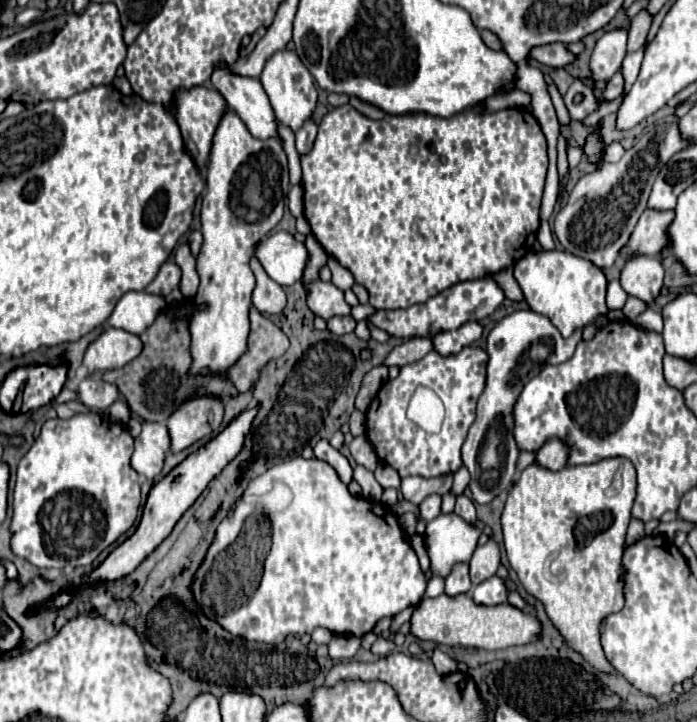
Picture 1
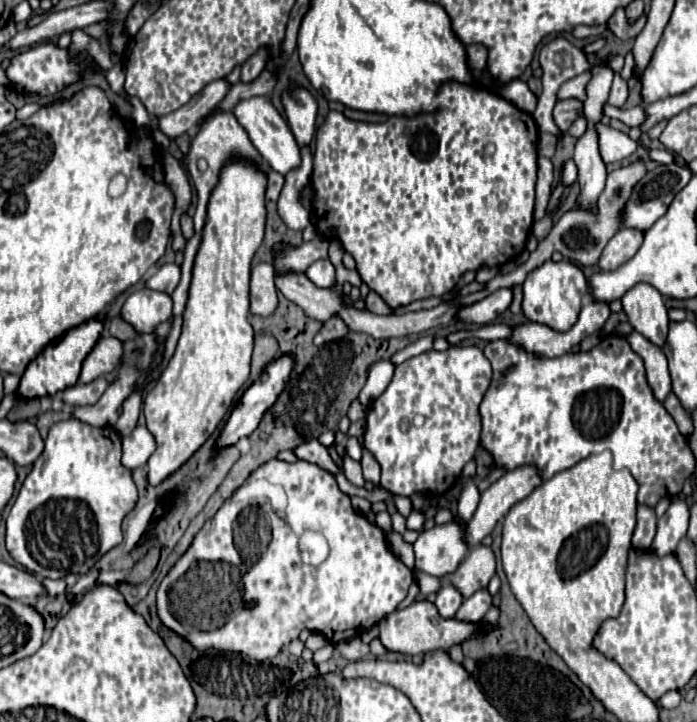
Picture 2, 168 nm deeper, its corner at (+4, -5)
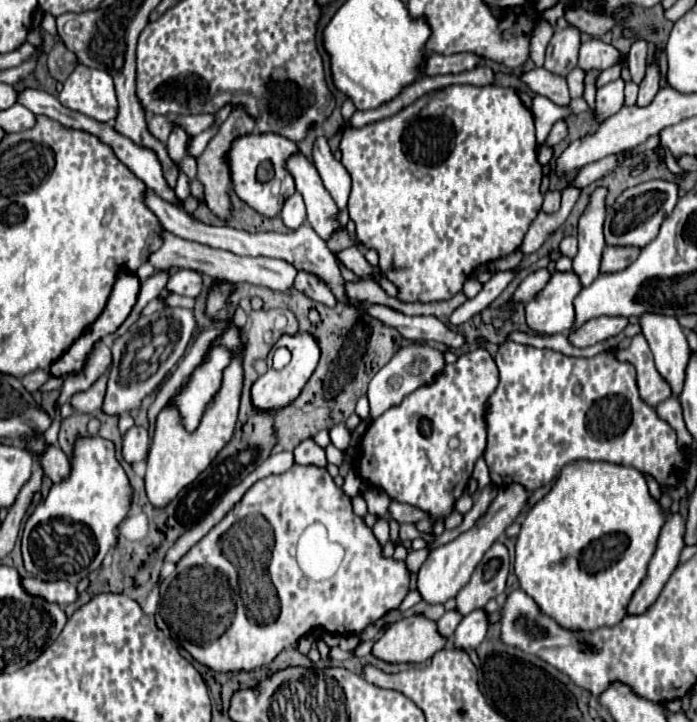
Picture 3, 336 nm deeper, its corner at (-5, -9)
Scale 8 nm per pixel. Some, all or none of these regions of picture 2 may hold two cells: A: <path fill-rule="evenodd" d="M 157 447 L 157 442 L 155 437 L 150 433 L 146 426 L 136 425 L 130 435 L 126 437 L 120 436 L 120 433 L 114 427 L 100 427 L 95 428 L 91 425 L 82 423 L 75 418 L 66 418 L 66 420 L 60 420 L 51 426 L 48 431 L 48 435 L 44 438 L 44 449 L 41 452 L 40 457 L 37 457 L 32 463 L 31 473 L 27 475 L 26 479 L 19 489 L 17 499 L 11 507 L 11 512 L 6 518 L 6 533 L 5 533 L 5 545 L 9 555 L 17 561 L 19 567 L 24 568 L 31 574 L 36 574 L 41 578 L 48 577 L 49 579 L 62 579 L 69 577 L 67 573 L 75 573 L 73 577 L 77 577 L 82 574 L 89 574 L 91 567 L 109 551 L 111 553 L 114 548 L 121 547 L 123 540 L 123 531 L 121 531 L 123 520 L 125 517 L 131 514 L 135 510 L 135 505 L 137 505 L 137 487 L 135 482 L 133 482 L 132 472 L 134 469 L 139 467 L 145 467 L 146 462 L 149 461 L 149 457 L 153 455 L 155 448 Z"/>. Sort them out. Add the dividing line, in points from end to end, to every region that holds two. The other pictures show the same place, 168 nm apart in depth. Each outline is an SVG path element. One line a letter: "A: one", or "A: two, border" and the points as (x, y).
A: two, border (122, 437), (121, 463), (132, 471)

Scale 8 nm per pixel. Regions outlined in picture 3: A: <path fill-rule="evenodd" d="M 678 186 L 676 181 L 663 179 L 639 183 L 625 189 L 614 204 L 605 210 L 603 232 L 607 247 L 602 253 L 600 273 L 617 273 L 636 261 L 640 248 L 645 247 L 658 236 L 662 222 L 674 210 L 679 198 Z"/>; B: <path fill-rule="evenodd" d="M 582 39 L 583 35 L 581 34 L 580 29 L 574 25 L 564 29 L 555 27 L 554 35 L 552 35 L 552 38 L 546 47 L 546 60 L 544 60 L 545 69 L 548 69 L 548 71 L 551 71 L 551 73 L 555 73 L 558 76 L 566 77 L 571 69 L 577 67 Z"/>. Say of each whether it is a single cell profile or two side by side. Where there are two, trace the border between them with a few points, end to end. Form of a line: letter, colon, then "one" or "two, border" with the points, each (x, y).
A: two, border (607, 246), (635, 246), (639, 248)
B: one

